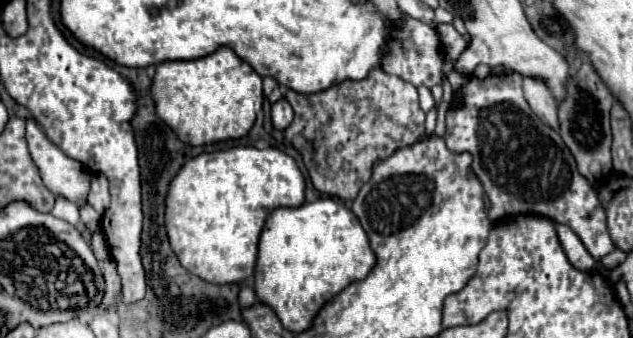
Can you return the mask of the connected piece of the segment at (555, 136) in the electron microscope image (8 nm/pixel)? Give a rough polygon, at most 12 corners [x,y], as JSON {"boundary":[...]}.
{"boundary":[[448,74],[446,146],[492,222],[568,224],[614,250],[596,190],[530,110],[522,76]]}

